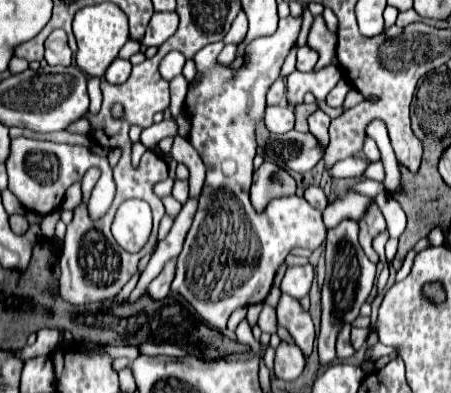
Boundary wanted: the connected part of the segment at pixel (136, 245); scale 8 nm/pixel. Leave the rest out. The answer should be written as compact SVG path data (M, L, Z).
M144 200L120 204L112 222L112 234L126 252L140 252L152 232L152 212Z

